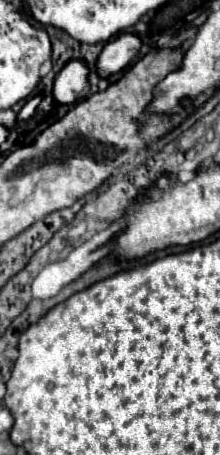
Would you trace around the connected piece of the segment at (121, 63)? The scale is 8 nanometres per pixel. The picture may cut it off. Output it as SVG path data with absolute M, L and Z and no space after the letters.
M119 34L117 38L109 40L97 56L95 70L99 78L109 78L121 72L141 48L141 40L135 34Z

